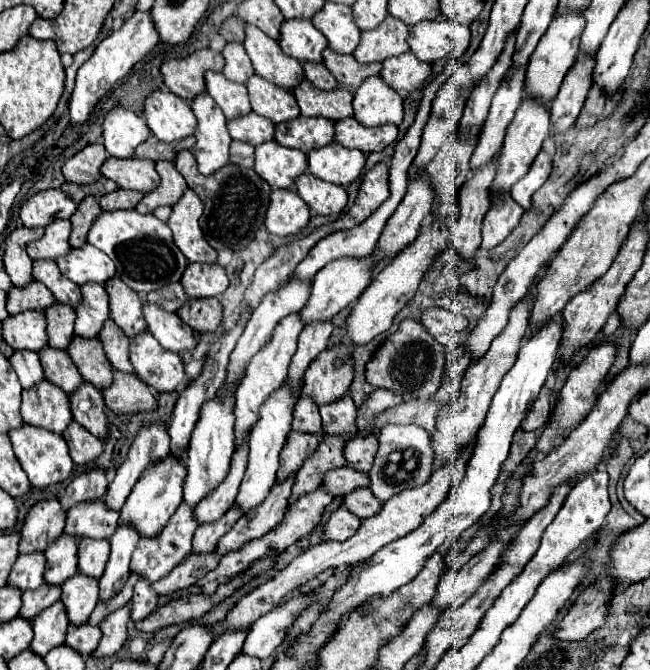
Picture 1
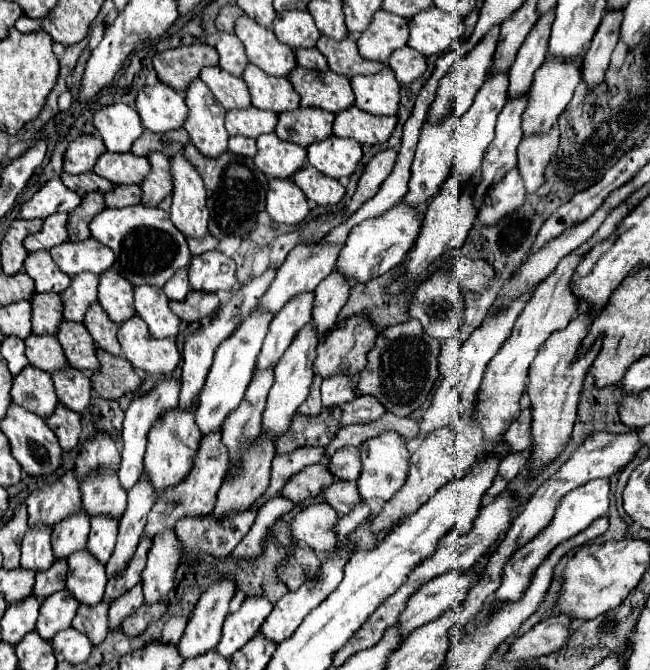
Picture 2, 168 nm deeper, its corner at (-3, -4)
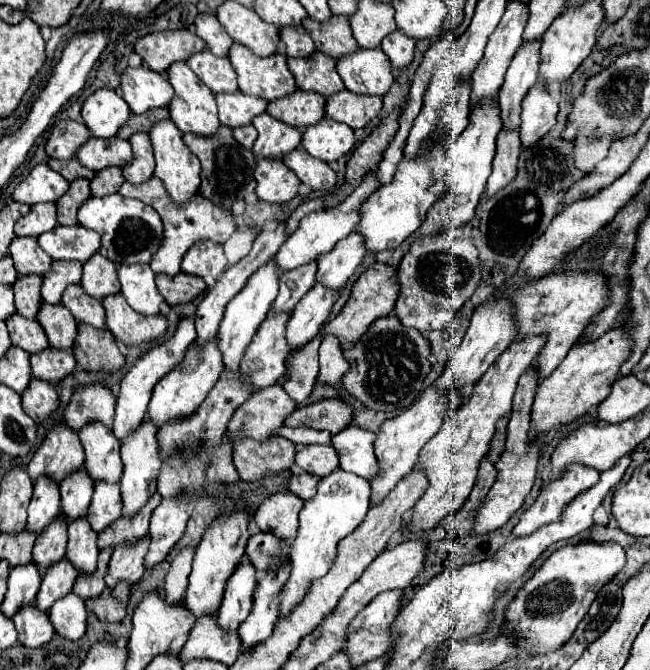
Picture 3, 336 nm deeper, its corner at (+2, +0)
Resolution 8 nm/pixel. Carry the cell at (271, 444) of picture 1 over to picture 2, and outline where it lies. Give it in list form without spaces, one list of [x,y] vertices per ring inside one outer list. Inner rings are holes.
[[[308,322],[304,328],[298,330],[296,338],[292,340],[292,344],[288,346],[288,350],[284,352],[284,356],[276,364],[276,368],[274,368],[276,380],[274,380],[274,386],[270,388],[266,410],[264,410],[264,420],[262,420],[262,428],[264,428],[266,434],[272,434],[272,436],[278,438],[282,432],[286,432],[288,430],[288,424],[292,420],[292,414],[296,414],[298,406],[306,400],[308,390],[310,390],[310,384],[312,384],[312,376],[314,376],[312,362],[316,358],[318,340],[320,338],[318,338],[316,328],[312,326],[312,322]]]

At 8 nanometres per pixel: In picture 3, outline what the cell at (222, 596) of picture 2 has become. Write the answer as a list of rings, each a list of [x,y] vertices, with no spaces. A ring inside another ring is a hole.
[[[235,512],[235,514],[227,514],[223,518],[217,518],[205,530],[201,544],[195,550],[193,572],[189,576],[189,588],[187,588],[187,596],[185,596],[185,608],[195,618],[215,616],[219,612],[219,604],[223,600],[227,580],[231,578],[231,572],[235,572],[237,564],[241,562],[241,556],[245,554],[245,544],[249,540],[247,524],[249,524],[249,516],[243,512]]]

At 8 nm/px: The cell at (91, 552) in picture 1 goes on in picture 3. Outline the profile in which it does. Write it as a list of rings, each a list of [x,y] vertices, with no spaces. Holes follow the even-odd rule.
[[[107,482],[95,484],[95,494],[93,494],[93,500],[91,500],[91,506],[89,506],[89,514],[87,514],[91,528],[97,534],[101,534],[119,516],[121,516],[119,484],[107,484]]]

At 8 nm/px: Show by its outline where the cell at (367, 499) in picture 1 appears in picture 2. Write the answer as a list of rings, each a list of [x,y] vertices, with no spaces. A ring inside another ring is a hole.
[[[334,482],[328,488],[324,488],[322,492],[322,500],[326,504],[330,504],[336,512],[348,512],[348,508],[352,508],[352,504],[356,500],[362,500],[360,494],[356,492],[356,484],[354,482]]]

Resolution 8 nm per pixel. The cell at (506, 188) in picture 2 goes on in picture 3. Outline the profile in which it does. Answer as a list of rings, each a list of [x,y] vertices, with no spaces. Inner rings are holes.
[[[517,130],[499,132],[497,136],[497,154],[493,158],[493,172],[487,180],[487,194],[495,194],[517,176],[517,162],[521,154],[521,140]]]

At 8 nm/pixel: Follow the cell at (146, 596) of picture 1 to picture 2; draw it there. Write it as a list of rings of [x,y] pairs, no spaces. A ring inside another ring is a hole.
[[[174,530],[158,534],[148,552],[148,564],[142,572],[144,598],[148,604],[162,600],[174,586],[174,572],[180,562],[182,544]]]

